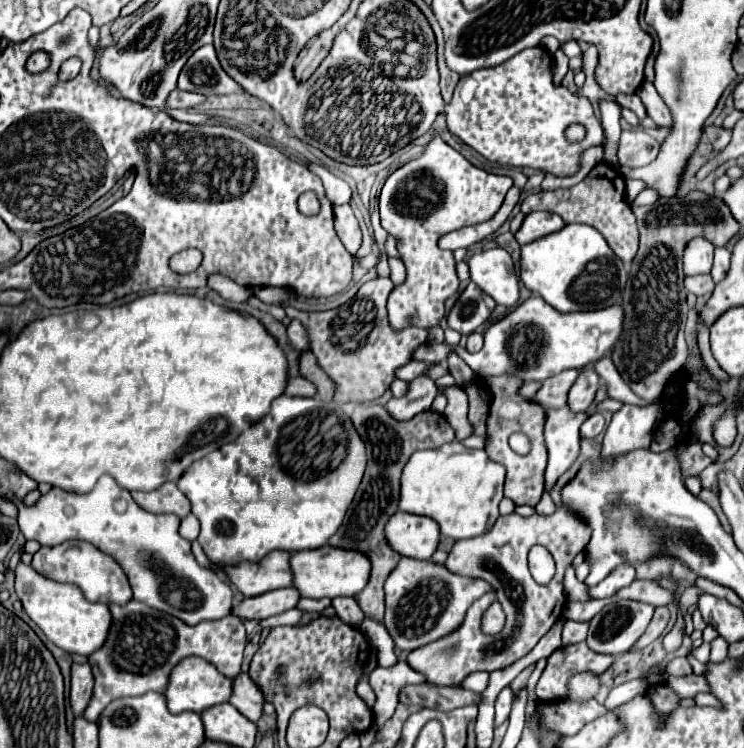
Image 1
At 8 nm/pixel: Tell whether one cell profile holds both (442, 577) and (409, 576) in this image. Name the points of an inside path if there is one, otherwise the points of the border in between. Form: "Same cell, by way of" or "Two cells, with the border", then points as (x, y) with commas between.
Same cell, by way of (425, 573)

